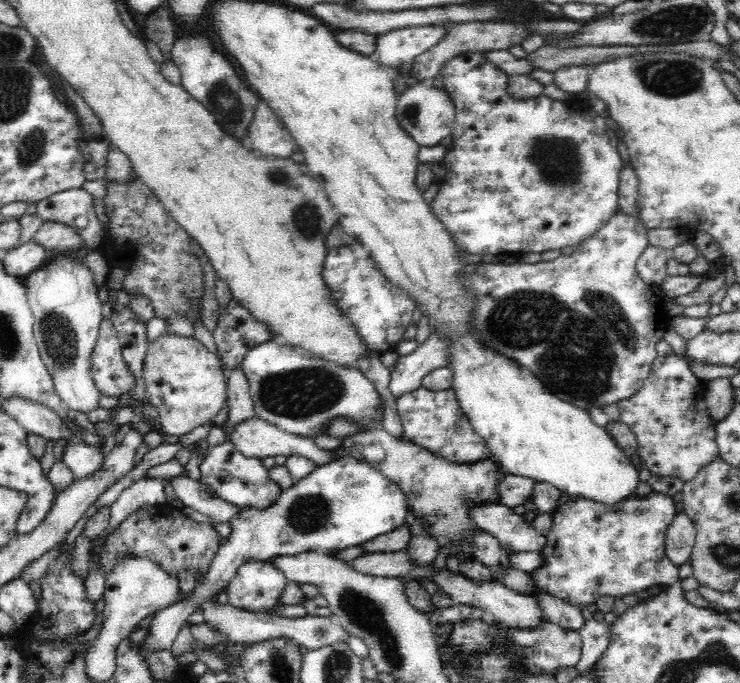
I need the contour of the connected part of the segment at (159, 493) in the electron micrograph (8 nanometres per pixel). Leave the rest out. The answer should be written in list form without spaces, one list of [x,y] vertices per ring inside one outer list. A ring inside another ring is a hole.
[[[144,477],[129,488],[125,488],[113,502],[110,507],[110,520],[108,528],[99,535],[99,540],[104,536],[108,536],[108,532],[112,532],[112,528],[116,528],[120,524],[120,520],[124,520],[124,516],[128,516],[130,512],[136,512],[136,508],[144,506],[144,504],[164,504],[166,497],[164,496],[164,481],[160,478]]]

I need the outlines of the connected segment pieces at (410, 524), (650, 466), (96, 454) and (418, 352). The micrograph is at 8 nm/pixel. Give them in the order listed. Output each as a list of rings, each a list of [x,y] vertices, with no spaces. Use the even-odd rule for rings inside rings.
[[[410,512],[405,516],[405,524],[408,527],[408,531],[410,531],[408,546],[404,548],[406,555],[418,567],[430,565],[439,552],[436,539],[424,533],[422,526],[420,526],[418,520],[414,519],[414,515]]]
[[[677,354],[657,355],[650,374],[636,394],[620,401],[621,422],[634,433],[637,455],[652,475],[674,477],[682,484],[695,479],[702,468],[720,459],[715,423],[708,415],[705,385]]]
[[[82,440],[68,443],[64,452],[63,462],[76,476],[76,479],[91,477],[103,465],[105,456],[100,447],[85,444]]]
[[[432,333],[424,343],[411,353],[398,356],[390,373],[389,390],[395,400],[404,393],[422,387],[423,378],[433,370],[446,367],[446,341]]]

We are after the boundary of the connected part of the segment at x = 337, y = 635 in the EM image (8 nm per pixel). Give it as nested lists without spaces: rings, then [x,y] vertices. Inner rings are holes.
[[[215,600],[202,603],[199,608],[204,613],[205,623],[216,627],[225,636],[225,639],[230,640],[232,643],[250,645],[276,640],[276,638],[288,638],[296,642],[299,647],[306,647],[308,651],[324,646],[334,646],[334,644],[346,644],[354,652],[354,655],[360,659],[363,660],[370,656],[370,651],[368,651],[368,646],[364,643],[364,640],[348,635],[346,630],[333,618],[308,615],[288,618],[274,613],[255,613],[237,609],[230,603],[220,605]]]

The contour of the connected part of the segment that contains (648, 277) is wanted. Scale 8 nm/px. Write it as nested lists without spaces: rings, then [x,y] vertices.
[[[648,245],[640,258],[636,261],[636,270],[640,279],[652,286],[660,287],[667,274],[667,260],[670,258],[669,250]]]

